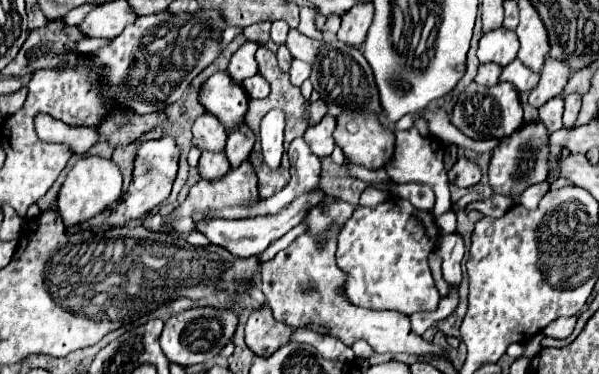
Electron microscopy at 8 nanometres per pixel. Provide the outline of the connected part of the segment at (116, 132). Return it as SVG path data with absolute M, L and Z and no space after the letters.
M117 111L111 119L107 119L103 123L103 127L99 125L97 131L101 137L107 139L109 145L117 147L117 145L129 145L141 139L141 135L145 131L149 131L151 127L159 125L167 121L165 113L151 113L151 115L125 115L125 111Z

